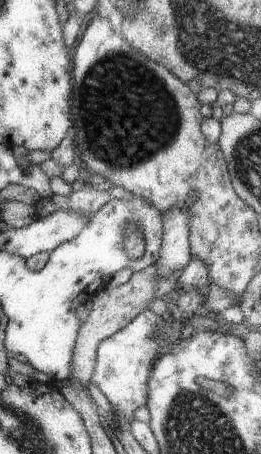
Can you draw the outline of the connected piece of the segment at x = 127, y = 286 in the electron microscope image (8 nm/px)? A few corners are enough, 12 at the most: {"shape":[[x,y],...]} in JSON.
{"shape":[[157,264],[104,286],[79,323],[70,380],[86,386],[100,340],[124,328],[150,300],[174,297],[181,271]]}

